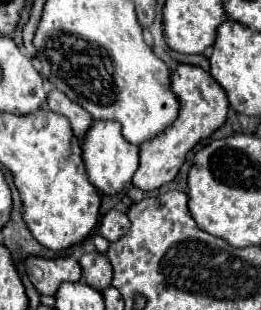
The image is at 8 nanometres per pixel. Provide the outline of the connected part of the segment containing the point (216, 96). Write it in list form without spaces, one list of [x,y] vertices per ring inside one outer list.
[[[180,64],[172,72],[172,90],[178,94],[180,100],[180,114],[176,122],[164,130],[160,136],[154,140],[146,142],[146,146],[140,146],[140,168],[136,170],[132,184],[142,190],[156,190],[166,186],[176,178],[180,168],[186,162],[186,154],[204,138],[212,136],[228,118],[228,98],[226,92],[214,82],[214,76],[198,66],[190,64]]]

